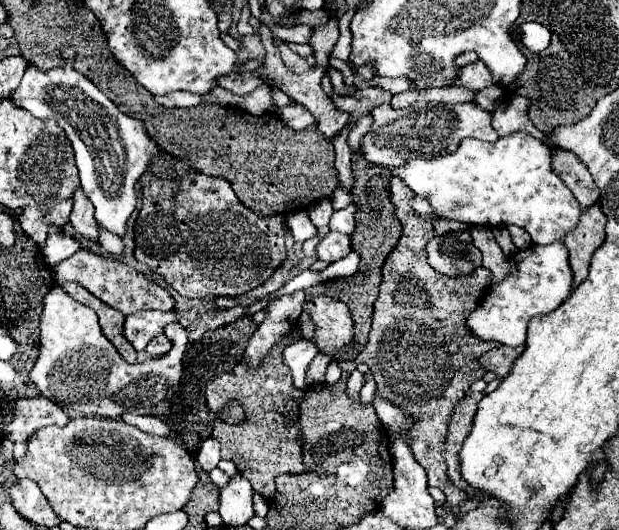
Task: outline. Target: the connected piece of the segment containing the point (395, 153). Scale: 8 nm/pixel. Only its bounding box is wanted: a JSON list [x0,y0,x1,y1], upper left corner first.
[360,103,498,167]

